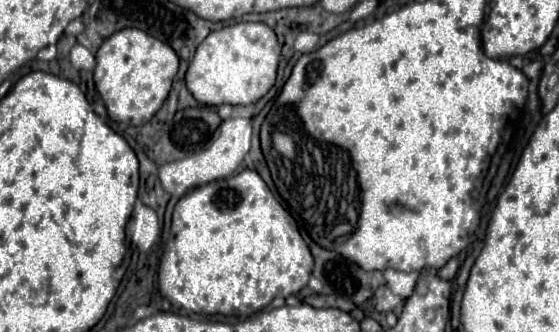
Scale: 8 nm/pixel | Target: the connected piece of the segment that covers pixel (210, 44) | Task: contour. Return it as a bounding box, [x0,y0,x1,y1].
[186,23,280,105]

